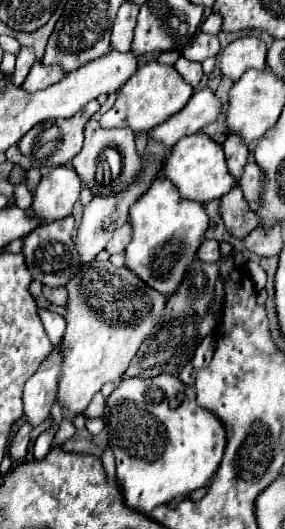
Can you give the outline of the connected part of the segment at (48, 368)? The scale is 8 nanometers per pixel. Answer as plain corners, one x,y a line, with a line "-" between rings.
57,348
47,356
45,364
27,380
23,392
23,416
31,426
39,426
51,412
57,398
57,376
61,370
61,354

